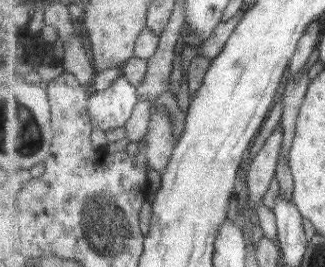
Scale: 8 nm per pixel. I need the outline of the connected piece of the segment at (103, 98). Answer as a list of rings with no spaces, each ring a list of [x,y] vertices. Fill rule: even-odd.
[[[123,75],[110,89],[92,91],[90,113],[94,125],[104,131],[126,127],[140,102],[139,86]]]

